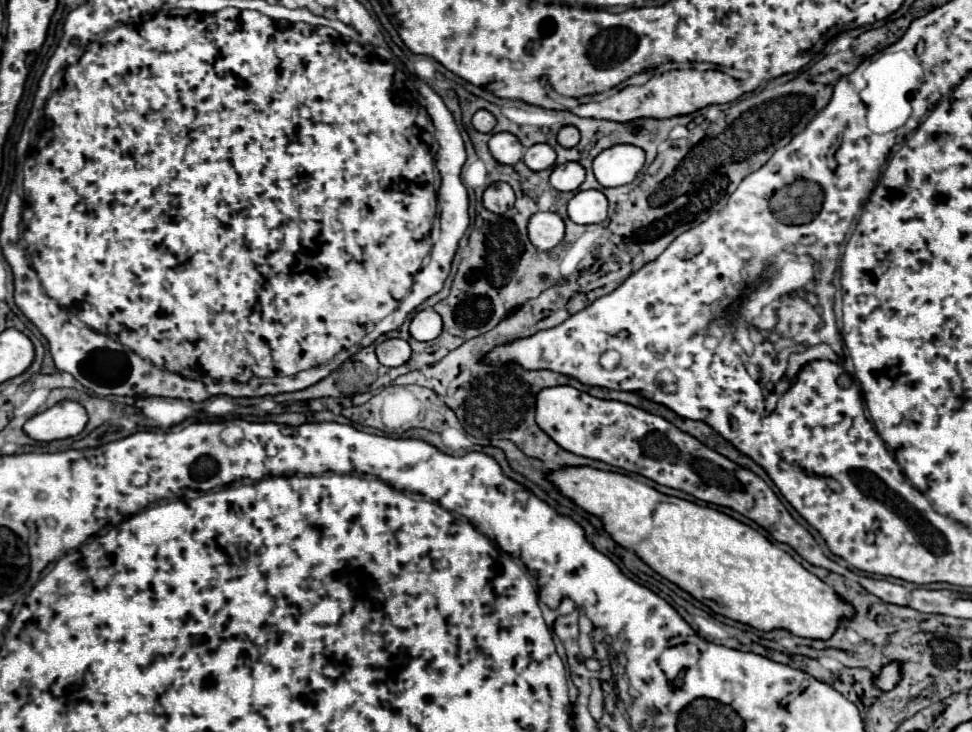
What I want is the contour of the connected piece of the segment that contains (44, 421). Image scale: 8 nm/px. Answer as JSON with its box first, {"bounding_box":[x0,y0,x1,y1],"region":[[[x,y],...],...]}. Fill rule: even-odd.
{"bounding_box":[24,401,86,441],"region":[[[60,401],[54,407],[30,417],[24,433],[34,441],[54,441],[78,435],[86,427],[86,409],[76,401]]]}

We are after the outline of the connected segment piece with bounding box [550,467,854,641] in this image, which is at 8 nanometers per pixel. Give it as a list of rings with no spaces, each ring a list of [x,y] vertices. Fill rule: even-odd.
[[[568,467],[554,471],[550,475],[552,483],[570,497],[584,511],[602,517],[604,527],[610,531],[612,539],[626,549],[636,551],[636,555],[648,563],[656,573],[676,583],[680,589],[690,593],[698,601],[710,601],[712,611],[728,619],[746,623],[760,631],[786,629],[792,635],[808,639],[830,639],[838,629],[842,619],[854,617],[854,607],[844,599],[838,599],[838,593],[820,581],[814,573],[804,569],[792,555],[772,545],[764,535],[760,535],[750,525],[744,525],[716,509],[696,505],[686,499],[668,497],[660,491],[612,471],[598,471],[592,467]]]

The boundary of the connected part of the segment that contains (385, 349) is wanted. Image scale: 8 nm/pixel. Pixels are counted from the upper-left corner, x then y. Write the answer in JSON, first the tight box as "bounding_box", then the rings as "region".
{"bounding_box":[376,339,410,367],"region":[[[386,339],[376,347],[376,357],[386,367],[400,367],[410,359],[410,345],[404,339]]]}

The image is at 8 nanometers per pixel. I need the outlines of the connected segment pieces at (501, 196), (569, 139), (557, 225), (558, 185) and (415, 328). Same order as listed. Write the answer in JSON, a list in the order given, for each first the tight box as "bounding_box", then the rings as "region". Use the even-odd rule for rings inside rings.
[{"bounding_box":[482,183,514,215],"region":[[[494,183],[484,191],[482,203],[488,211],[502,215],[514,205],[514,191],[508,183]]]},{"bounding_box":[558,125,580,149],"region":[[[566,125],[566,127],[560,129],[560,133],[558,133],[558,143],[560,143],[562,147],[566,147],[566,149],[576,147],[578,141],[580,141],[580,131],[578,131],[576,127]]]},{"bounding_box":[528,213,564,251],"region":[[[536,213],[528,223],[528,237],[540,251],[550,251],[564,237],[564,221],[556,213]]]},{"bounding_box":[550,163,584,191],"region":[[[566,163],[566,165],[558,165],[554,167],[552,175],[550,175],[550,185],[556,189],[556,191],[576,191],[582,181],[584,181],[584,167],[580,163]]]},{"bounding_box":[410,309,442,341],"region":[[[424,309],[410,321],[410,335],[416,341],[434,341],[442,331],[442,319],[434,309]]]}]

